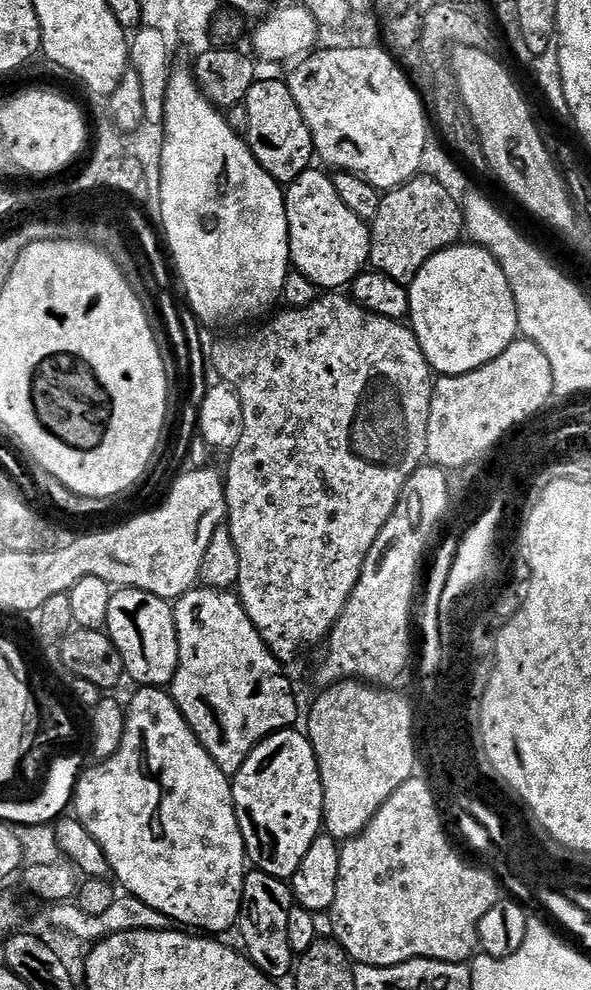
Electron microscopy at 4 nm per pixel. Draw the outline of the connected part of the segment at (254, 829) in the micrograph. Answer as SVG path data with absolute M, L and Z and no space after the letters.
M285 730L267 736L231 777L238 826L251 867L257 872L265 872L270 878L285 882L291 881L298 866L302 866L302 858L306 858L306 850L310 850L317 836L321 835L324 822L324 791L316 755L307 735L303 731L296 731Z

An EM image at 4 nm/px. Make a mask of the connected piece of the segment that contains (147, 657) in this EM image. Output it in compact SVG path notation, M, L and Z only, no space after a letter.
M133 588L113 591L110 598L110 610L106 614L106 636L117 648L123 664L123 671L128 678L130 676L131 680L137 683L137 687L162 690L171 685L178 670L180 647L178 646L178 634L176 633L176 613L169 601Z

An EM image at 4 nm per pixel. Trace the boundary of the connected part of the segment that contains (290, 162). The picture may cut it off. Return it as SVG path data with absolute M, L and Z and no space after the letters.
M257 79L250 86L248 97L242 105L248 111L248 132L246 143L251 148L256 161L269 172L281 185L287 186L309 171L311 160L314 160L312 135L298 110L298 102L290 94L287 83L280 80Z

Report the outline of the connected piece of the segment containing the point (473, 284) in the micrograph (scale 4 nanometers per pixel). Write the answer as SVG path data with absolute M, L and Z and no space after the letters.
M459 242L443 248L407 286L407 319L428 367L437 377L465 376L486 366L521 335L508 279L485 248Z

